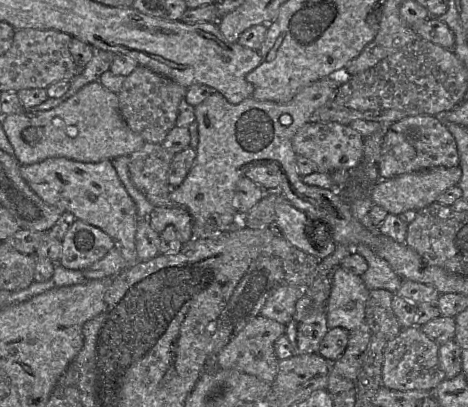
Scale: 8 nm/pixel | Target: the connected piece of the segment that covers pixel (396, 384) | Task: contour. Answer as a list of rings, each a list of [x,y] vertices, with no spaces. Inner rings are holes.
[[[419,326],[403,328],[384,348],[381,384],[398,391],[430,390],[446,379],[439,362],[439,345]]]

